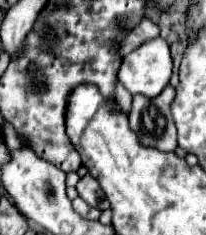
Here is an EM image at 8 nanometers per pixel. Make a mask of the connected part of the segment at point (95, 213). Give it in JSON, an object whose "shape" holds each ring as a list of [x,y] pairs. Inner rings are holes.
{"shape":[[[77,197],[77,199],[73,201],[73,209],[75,209],[81,217],[87,217],[87,219],[99,219],[99,215],[101,215],[101,211],[99,211],[99,209],[89,207],[81,197]]]}

